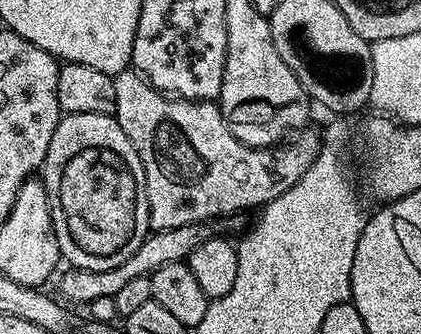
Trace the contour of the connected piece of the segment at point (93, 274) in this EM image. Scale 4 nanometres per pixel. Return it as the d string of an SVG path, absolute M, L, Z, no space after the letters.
M188 224L163 232L150 231L139 246L139 250L135 250L135 254L131 254L131 258L127 258L127 262L119 262L119 266L111 266L111 270L83 270L82 268L69 270L69 273L61 280L62 294L60 293L60 295L66 301L74 300L81 306L95 302L95 298L113 298L115 294L119 294L119 289L124 284L131 282L134 278L150 277L155 270L159 270L159 266L164 264L180 260L188 261L193 247L202 244L207 239L205 230L204 227Z

